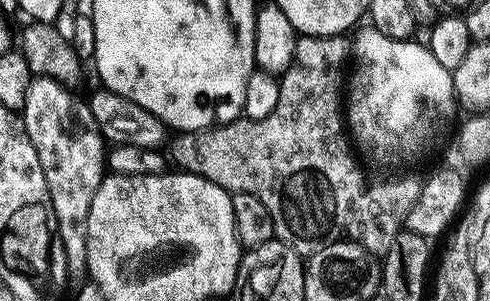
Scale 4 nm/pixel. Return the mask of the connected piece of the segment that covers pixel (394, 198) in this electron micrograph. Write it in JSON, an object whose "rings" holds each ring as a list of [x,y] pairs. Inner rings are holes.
{"rings":[[[343,35],[337,37],[300,36],[295,48],[293,63],[281,75],[279,83],[281,87],[281,99],[277,103],[277,107],[273,107],[273,111],[269,115],[265,115],[265,119],[257,119],[256,121],[236,119],[220,124],[218,127],[204,129],[198,135],[191,131],[179,131],[169,141],[169,146],[171,145],[171,157],[179,164],[176,166],[180,170],[201,174],[205,179],[217,183],[230,194],[248,193],[249,195],[257,195],[257,199],[261,199],[261,203],[265,203],[265,207],[269,210],[269,215],[273,215],[276,238],[291,246],[300,255],[316,253],[325,248],[325,246],[332,245],[335,241],[344,239],[355,242],[355,244],[367,250],[372,255],[386,254],[387,249],[393,243],[393,239],[404,228],[413,203],[417,203],[417,199],[423,191],[423,181],[415,177],[391,177],[388,181],[367,181],[362,167],[359,166],[358,159],[355,158],[356,150],[350,144],[347,146],[343,142],[343,133],[345,137],[345,82],[349,77],[347,60],[350,57],[352,60],[353,57],[353,45],[350,40],[347,42],[347,39]]]}

